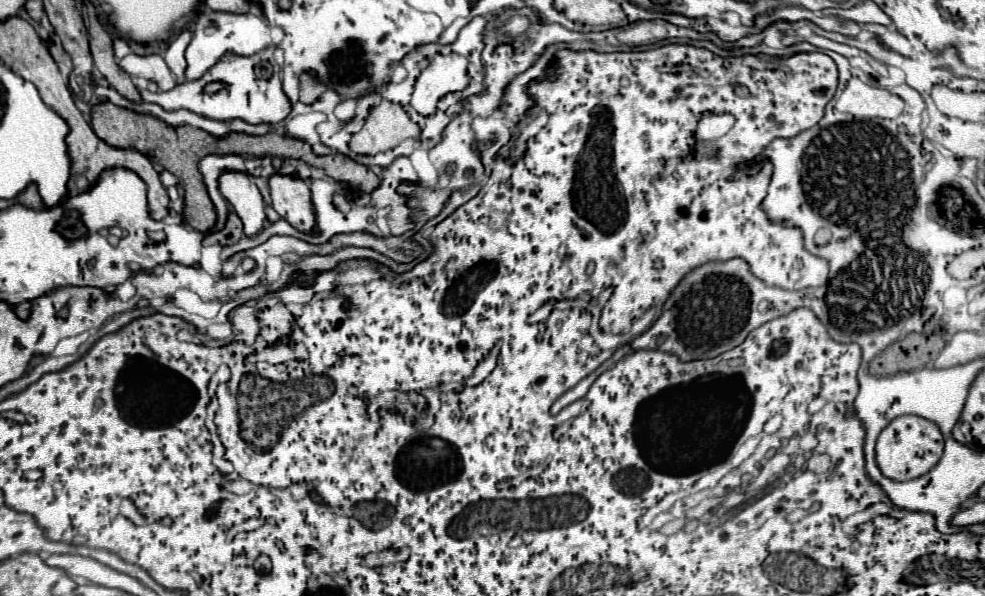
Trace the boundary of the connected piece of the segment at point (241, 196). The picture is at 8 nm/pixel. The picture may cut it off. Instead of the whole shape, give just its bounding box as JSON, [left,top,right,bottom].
[219,172,267,236]

